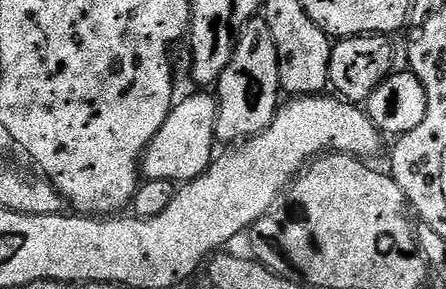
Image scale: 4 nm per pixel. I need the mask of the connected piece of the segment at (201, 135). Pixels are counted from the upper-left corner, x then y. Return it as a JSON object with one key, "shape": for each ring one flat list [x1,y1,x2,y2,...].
{"shape":[[196,90,193,96,185,100,177,99,172,105,162,130,154,134,144,155,140,158,140,170,144,180,171,180,187,182,201,176,214,159,212,147,218,144,216,139,216,98,204,90]]}

